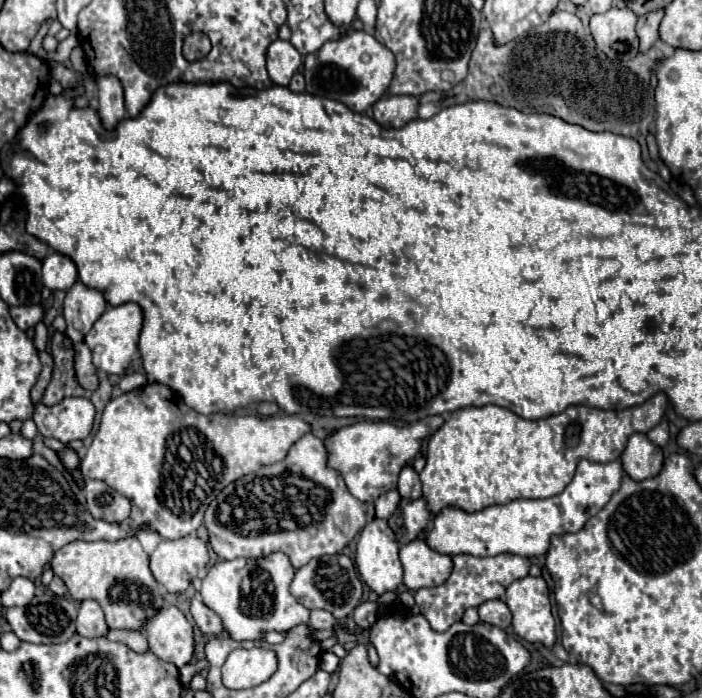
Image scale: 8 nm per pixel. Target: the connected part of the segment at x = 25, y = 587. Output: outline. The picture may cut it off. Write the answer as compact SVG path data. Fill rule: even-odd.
M17 577L11 585L9 585L9 589L5 589L3 593L1 593L1 601L3 601L3 605L5 607L23 607L23 605L27 605L29 601L31 601L31 597L35 595L35 585L33 585L33 581L31 579L27 579L27 577Z

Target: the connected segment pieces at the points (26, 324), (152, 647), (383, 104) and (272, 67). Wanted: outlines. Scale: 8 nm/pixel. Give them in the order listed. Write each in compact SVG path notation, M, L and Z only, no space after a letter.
M43 305L11 307L11 317L21 331L27 331L29 327L35 327L43 319Z
M167 605L143 621L143 629L149 641L149 651L163 661L171 661L183 667L193 657L193 627L185 615Z
M411 95L381 97L373 105L373 119L385 127L403 127L407 121L417 117L419 101Z
M273 41L267 49L267 71L275 85L289 85L293 73L303 63L303 57L289 41Z

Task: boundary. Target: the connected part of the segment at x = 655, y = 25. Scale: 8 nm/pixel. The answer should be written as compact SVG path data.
M661 9L639 17L639 21L637 21L639 53L649 51L655 45L655 41L659 39L659 23L661 23L661 17L663 17L663 11Z

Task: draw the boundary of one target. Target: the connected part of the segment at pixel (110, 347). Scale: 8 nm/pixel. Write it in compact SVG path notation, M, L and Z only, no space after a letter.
M123 303L123 305L117 305L117 307L109 307L99 317L99 321L95 321L91 331L85 335L85 345L93 353L93 365L99 371L105 371L109 375L111 373L121 375L129 367L131 357L137 351L141 325L143 325L143 311L137 303Z

